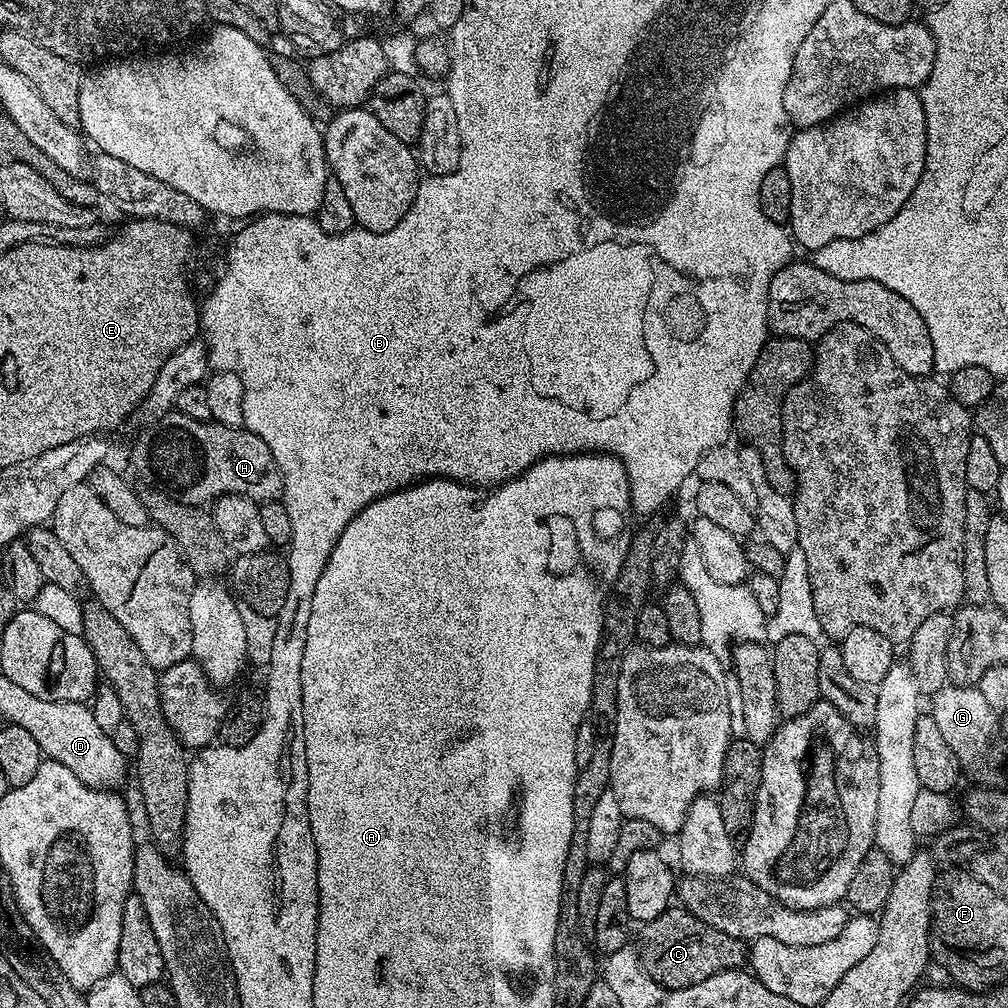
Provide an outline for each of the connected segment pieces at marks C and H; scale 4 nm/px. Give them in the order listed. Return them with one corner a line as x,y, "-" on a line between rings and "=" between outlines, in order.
669,906
639,930
640,965
646,975
664,990
693,987
716,972
739,969
746,960
745,941
722,934
714,926
706,926
706,922
694,918
679,906
=
173,410
164,413
163,416
157,416
151,421
149,428
144,428
140,432
140,437
136,440
136,445
132,448
132,464
136,467
136,472
145,480
146,483
152,484
153,489
159,490
176,500
181,500
183,504
195,504
197,506
208,506
220,499
222,496
245,496
257,502
266,500
280,500
284,491
284,479
278,470
278,466
274,462
274,454
270,454
270,446
266,446
266,442
262,442
262,438
258,438
258,434
249,432
247,428
231,428
217,424
215,420
195,420
187,414

